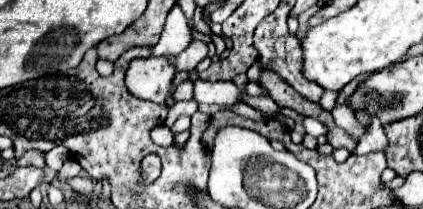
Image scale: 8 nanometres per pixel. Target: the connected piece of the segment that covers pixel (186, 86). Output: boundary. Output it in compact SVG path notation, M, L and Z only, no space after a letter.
M186 80L180 84L173 93L175 101L188 101L193 99L193 82Z

